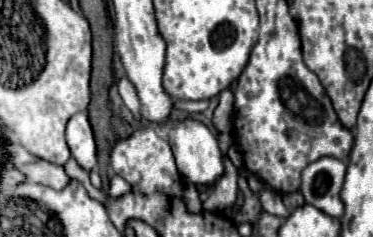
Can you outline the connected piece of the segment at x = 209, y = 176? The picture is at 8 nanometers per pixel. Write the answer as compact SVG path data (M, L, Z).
M185 120L171 128L169 132L169 144L177 162L177 170L187 184L201 184L201 186L213 186L225 172L221 150L217 144L217 138L209 132L207 126L203 126L197 120Z

